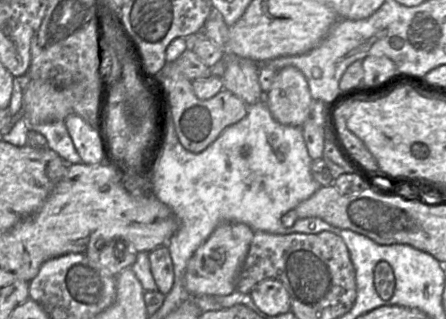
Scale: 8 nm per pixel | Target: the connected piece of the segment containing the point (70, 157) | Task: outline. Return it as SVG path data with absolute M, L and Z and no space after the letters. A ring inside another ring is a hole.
M64 121L29 124L29 130L42 134L47 140L47 147L56 152L67 163L82 163Z

